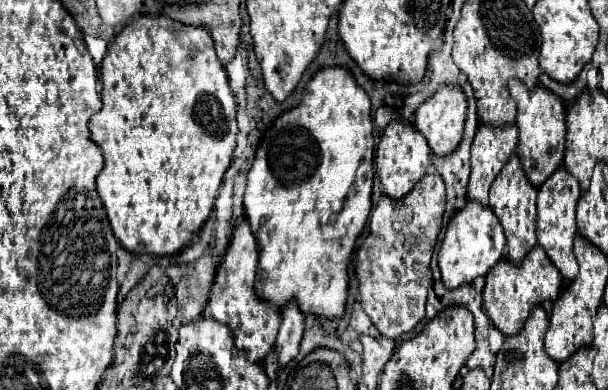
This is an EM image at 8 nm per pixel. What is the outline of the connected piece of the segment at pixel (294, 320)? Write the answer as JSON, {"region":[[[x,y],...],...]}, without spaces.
{"region":[[[292,300],[282,310],[282,326],[280,326],[280,332],[276,338],[276,348],[274,348],[278,352],[280,366],[286,366],[298,354],[298,346],[302,340],[304,314],[296,306],[298,304]]]}

